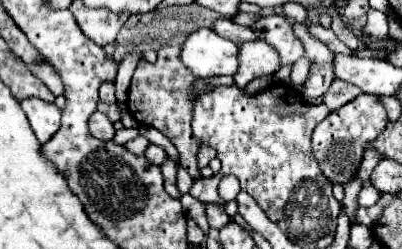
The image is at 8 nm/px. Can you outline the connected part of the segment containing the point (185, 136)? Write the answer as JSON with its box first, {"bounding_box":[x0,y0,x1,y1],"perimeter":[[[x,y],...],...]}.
{"bounding_box":[127,47,201,179],"perimeter":[[[161,47],[157,51],[157,61],[149,63],[145,59],[139,61],[131,87],[129,87],[129,97],[127,97],[127,107],[131,115],[137,119],[141,125],[155,127],[161,131],[179,151],[179,163],[183,169],[193,179],[201,179],[201,169],[197,167],[197,153],[199,153],[199,143],[197,137],[191,131],[191,119],[193,119],[193,99],[197,99],[195,93],[195,81],[197,77],[187,71],[181,63],[181,47]]]}

